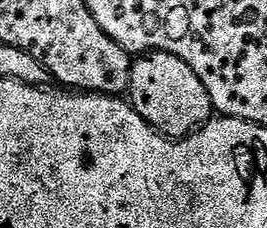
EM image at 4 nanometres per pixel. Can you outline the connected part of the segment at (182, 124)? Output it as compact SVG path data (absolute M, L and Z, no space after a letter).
M150 52L133 60L127 100L156 132L174 142L204 128L215 112L207 86L199 82L199 74L183 58L166 52Z

